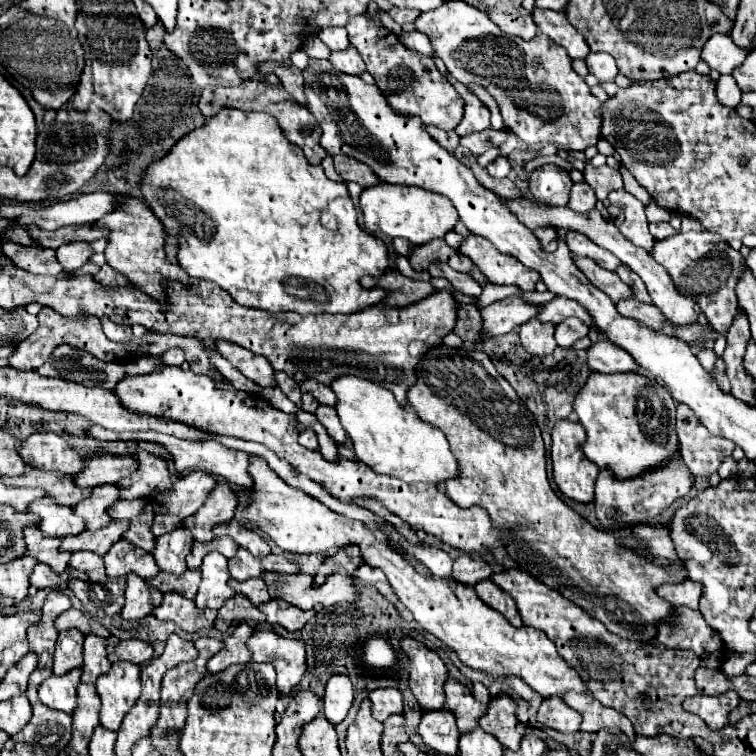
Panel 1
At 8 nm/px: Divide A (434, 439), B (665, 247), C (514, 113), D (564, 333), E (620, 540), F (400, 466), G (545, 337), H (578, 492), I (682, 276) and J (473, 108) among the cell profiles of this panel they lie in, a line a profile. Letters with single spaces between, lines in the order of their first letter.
A F
B I
C
D
E
G
H
J

